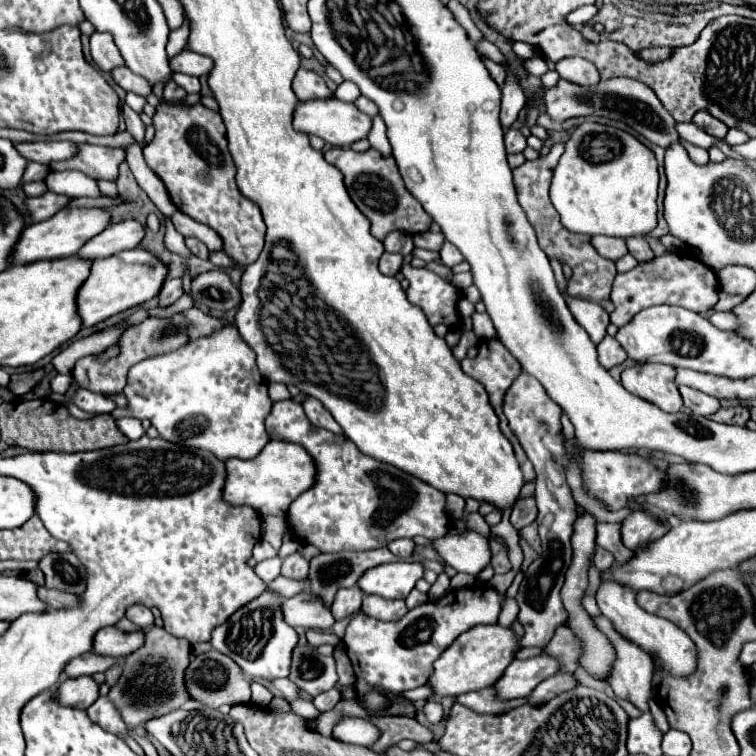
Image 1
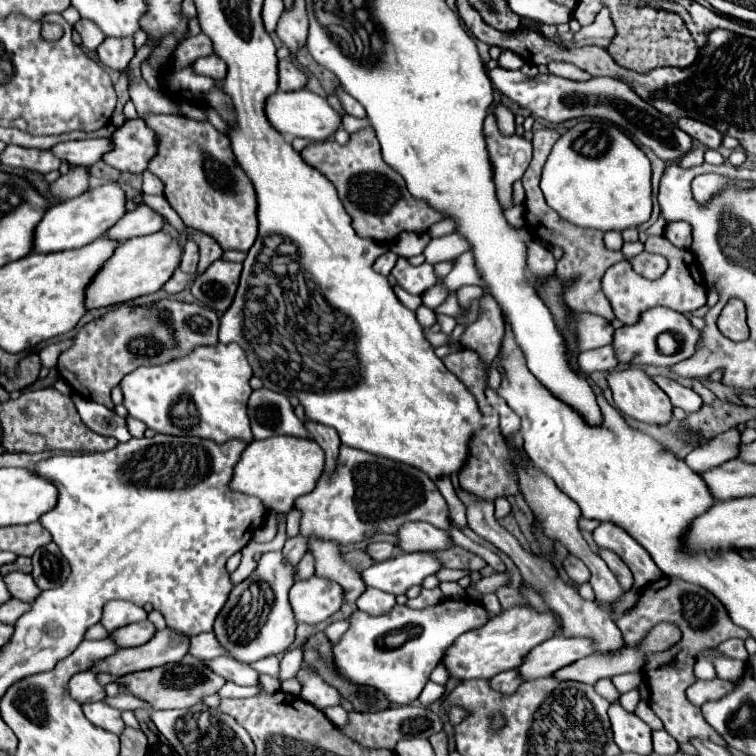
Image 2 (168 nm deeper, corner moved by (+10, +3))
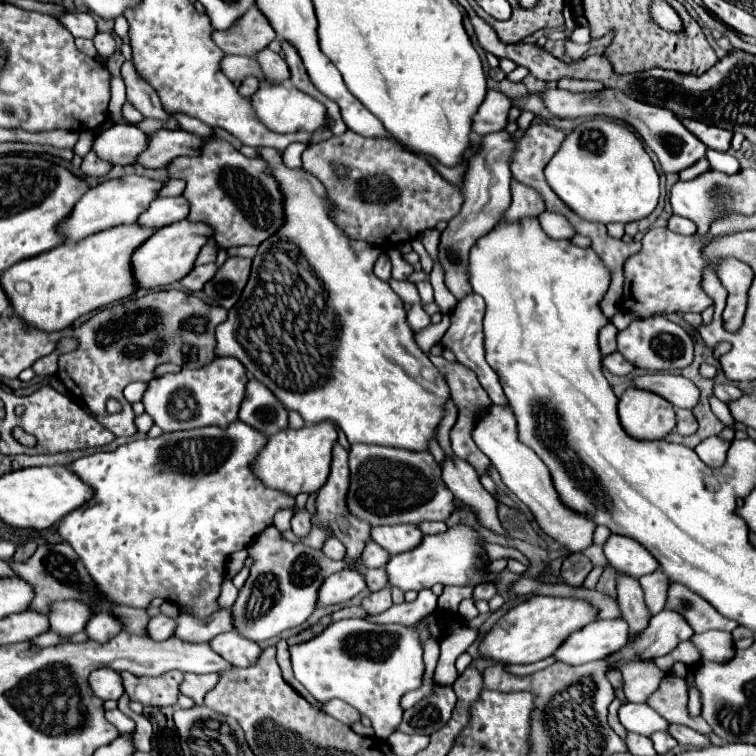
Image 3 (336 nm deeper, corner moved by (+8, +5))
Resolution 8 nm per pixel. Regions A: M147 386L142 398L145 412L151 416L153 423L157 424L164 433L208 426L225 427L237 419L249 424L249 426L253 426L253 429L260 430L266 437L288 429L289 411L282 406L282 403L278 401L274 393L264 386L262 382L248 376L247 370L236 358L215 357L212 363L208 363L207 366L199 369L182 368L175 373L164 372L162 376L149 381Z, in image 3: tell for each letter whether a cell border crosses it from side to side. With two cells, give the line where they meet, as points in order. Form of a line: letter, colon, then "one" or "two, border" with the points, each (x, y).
A: two, border (250, 377), (245, 383), (244, 394), (239, 403), (238, 418)

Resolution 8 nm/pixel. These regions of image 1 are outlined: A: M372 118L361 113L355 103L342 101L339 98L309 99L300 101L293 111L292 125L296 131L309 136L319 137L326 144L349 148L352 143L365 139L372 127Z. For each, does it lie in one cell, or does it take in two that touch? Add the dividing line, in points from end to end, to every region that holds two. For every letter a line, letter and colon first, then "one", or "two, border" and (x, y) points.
A: one

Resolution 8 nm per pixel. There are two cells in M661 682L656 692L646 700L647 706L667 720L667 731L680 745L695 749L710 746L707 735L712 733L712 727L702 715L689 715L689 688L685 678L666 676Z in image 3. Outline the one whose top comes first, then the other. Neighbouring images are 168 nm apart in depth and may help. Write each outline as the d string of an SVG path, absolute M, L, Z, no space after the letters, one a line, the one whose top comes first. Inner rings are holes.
M664 677L660 687L646 700L647 706L668 723L689 726L701 734L712 733L712 727L706 723L702 715L691 717L687 705L689 701L689 688L685 678Z
M669 723L667 731L680 745L684 745L686 748L697 749L711 745L707 735L701 734L689 726Z

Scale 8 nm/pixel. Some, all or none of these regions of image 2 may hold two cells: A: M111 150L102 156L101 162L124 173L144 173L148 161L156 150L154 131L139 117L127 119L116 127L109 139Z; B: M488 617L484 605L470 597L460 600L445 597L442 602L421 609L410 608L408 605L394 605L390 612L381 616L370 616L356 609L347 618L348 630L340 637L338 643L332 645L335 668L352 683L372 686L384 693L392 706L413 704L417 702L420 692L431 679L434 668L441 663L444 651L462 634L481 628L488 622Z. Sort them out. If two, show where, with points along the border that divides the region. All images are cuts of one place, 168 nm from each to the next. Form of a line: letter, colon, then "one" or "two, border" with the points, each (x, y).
A: one
B: one

